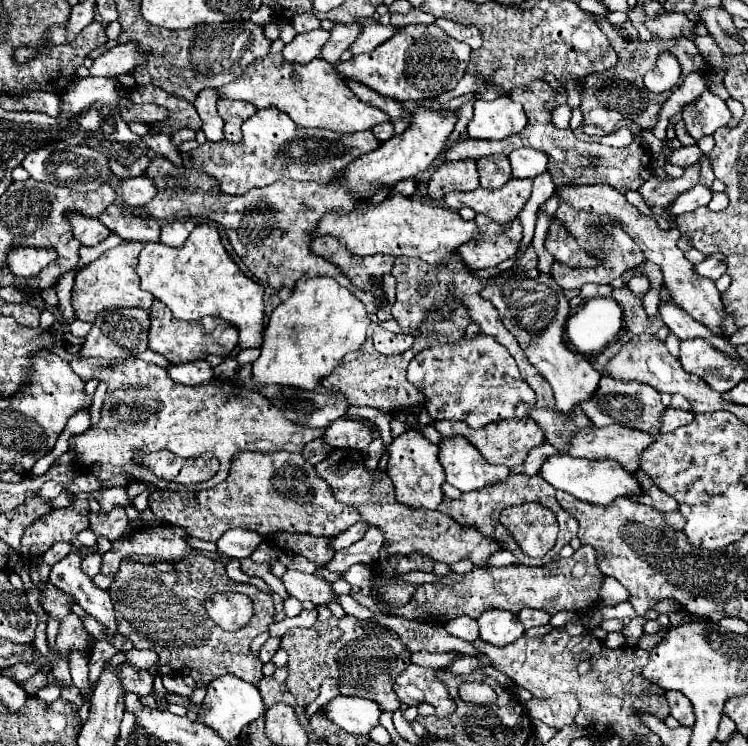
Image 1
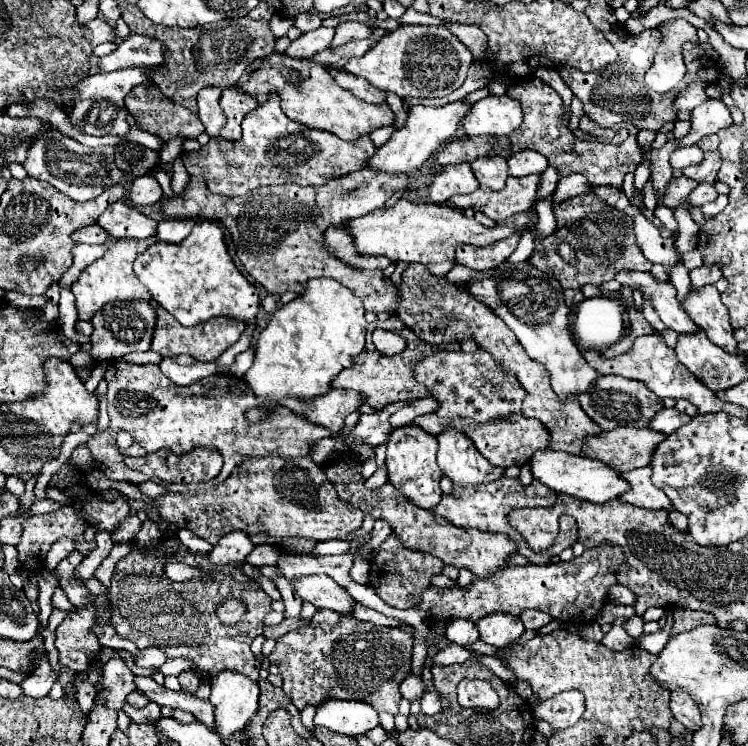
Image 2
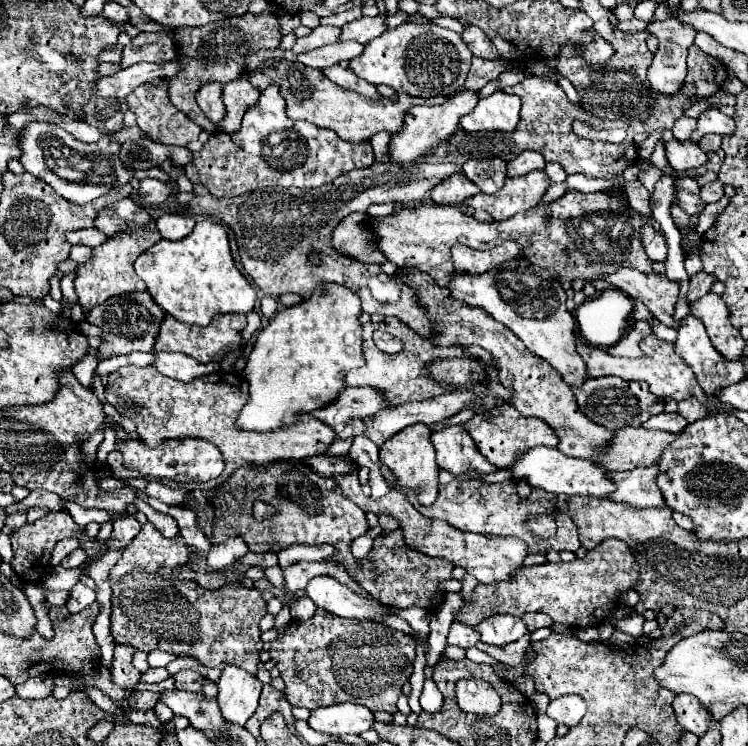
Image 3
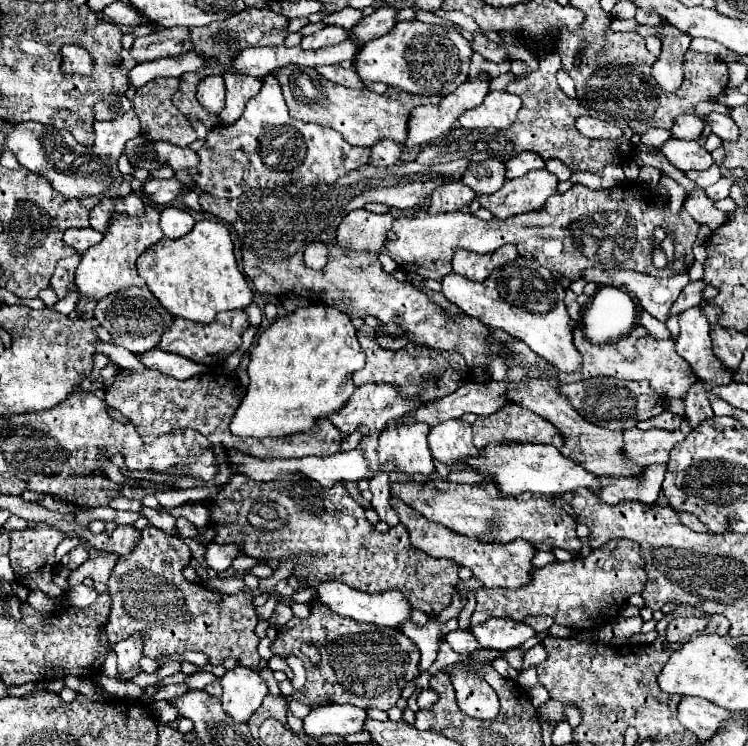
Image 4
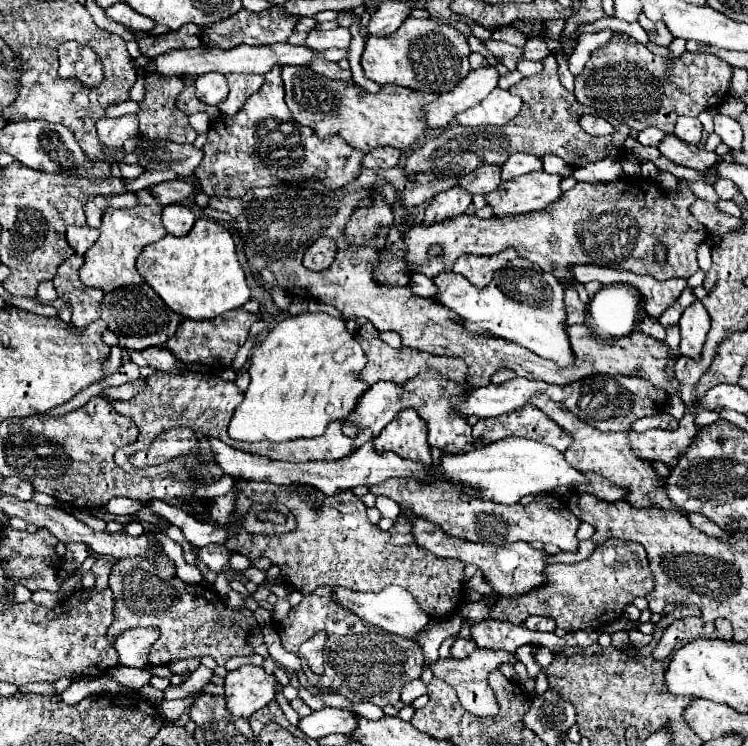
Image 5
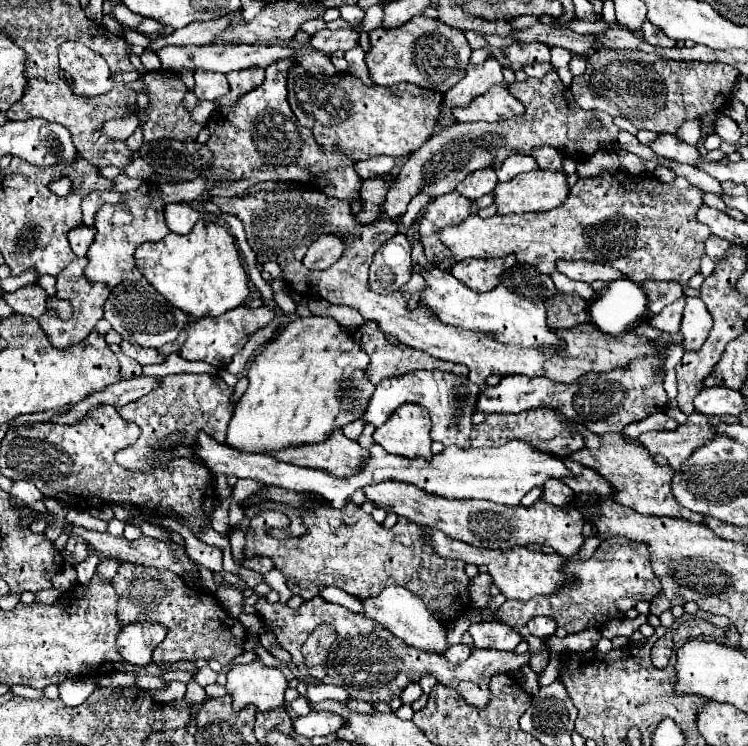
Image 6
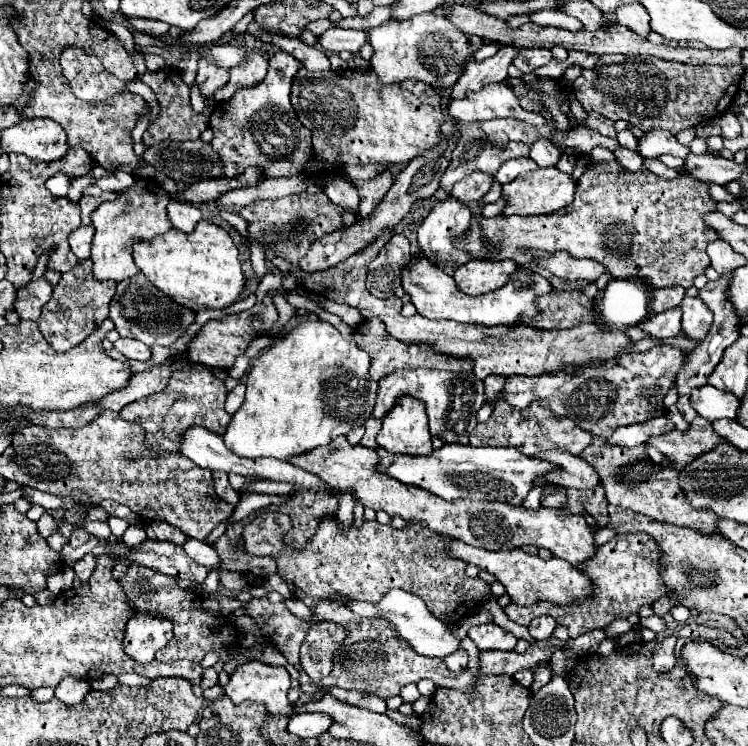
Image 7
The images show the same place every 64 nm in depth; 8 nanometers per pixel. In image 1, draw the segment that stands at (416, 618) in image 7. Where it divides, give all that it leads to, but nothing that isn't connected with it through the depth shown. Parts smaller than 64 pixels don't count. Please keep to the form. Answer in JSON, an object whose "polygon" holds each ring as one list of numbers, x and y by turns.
{"polygon":[[286,570,286,574,280,578,286,586,288,594,298,600,310,600,314,606,328,604,336,600,336,596,330,590,330,584,314,574,302,574,298,570]]}

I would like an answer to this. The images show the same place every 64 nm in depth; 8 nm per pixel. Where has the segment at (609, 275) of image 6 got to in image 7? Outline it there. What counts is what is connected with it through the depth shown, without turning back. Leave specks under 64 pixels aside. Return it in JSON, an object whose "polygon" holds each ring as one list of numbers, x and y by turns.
{"polygon":[[534,252,534,256,542,268,558,278,594,282,598,276,606,274,606,268,602,264,596,264,596,260,576,260,568,256,568,252,554,252,552,256,544,256,544,252]]}

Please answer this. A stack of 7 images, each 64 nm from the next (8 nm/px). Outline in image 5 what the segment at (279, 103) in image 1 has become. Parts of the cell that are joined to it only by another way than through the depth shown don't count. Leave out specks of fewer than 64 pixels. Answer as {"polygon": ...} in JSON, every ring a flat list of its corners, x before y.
{"polygon":[[284,66,282,82,286,90,286,104,298,124,314,128,320,136,340,134,352,148,362,152,370,152,380,146,394,146,398,150,410,148,424,136,420,108,438,98,434,94,412,92,400,86,382,86,378,94,370,94,356,84,328,80,326,76,312,72,308,66]]}

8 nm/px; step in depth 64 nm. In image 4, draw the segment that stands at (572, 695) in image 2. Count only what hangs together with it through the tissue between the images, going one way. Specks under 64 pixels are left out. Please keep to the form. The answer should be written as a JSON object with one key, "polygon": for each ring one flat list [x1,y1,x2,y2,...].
{"polygon":[[564,704,564,720,570,724,572,728,575,728,580,724,580,710,576,710,574,704]]}

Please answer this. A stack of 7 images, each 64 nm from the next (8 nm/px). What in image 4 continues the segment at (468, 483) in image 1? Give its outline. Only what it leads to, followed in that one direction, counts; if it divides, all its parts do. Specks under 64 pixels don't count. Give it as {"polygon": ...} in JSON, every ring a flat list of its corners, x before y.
{"polygon":[[448,420,446,424,432,426,430,436,432,438,428,438,428,442,434,458,446,464,450,472,466,470,468,466,464,464,464,458,478,454,472,444,470,424,462,420]]}

